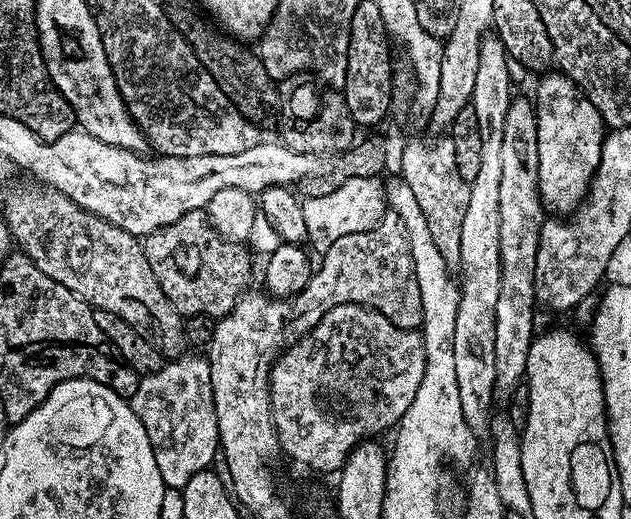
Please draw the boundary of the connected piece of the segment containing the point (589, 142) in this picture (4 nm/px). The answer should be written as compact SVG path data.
M553 70L537 84L535 107L537 110L537 189L541 195L541 203L553 214L569 214L584 201L593 175L601 161L601 144L607 135L599 110L591 106L591 102L581 93L576 82L560 71Z

